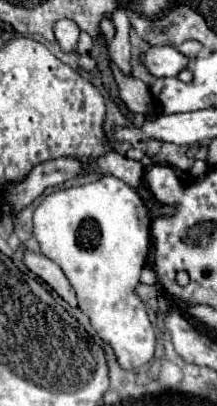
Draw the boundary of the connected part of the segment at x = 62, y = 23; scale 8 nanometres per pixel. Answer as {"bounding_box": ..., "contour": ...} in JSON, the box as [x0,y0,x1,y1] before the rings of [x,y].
{"bounding_box":[55,19,79,51],"contour":[[[59,19],[55,23],[55,37],[61,45],[63,51],[75,51],[77,49],[77,39],[79,39],[79,27],[71,19]]]}

